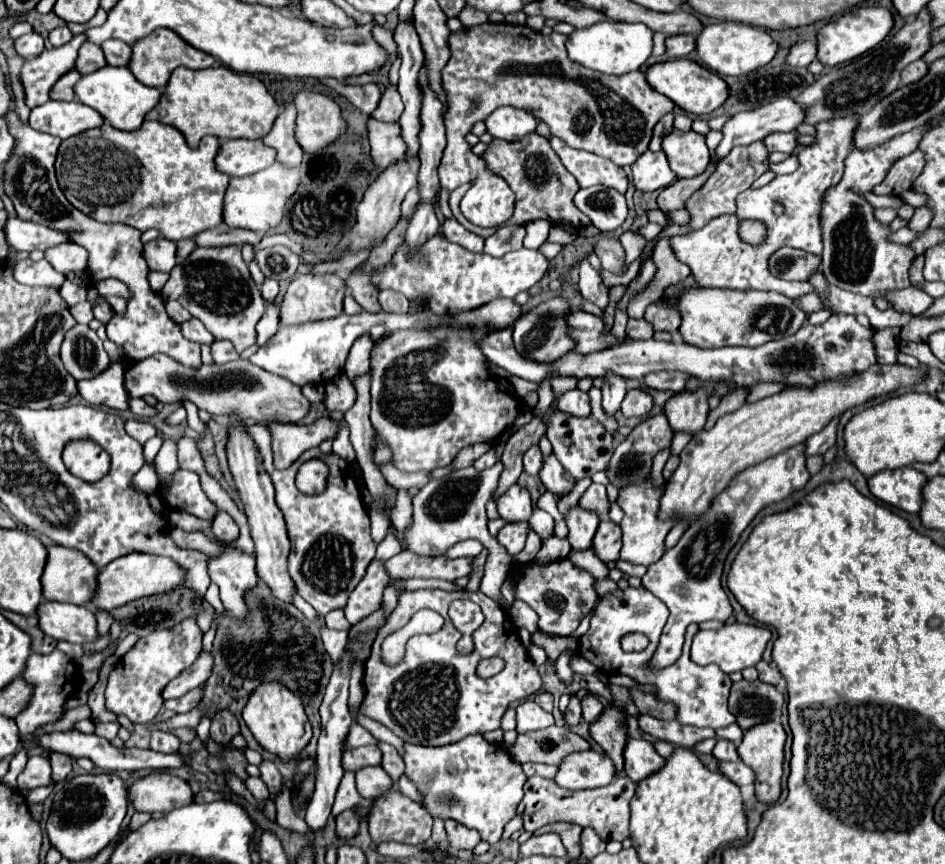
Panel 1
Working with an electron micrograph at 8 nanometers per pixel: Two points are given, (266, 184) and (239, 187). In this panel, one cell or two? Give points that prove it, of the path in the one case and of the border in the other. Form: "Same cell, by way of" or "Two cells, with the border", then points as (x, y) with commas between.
Same cell, by way of (252, 186)

